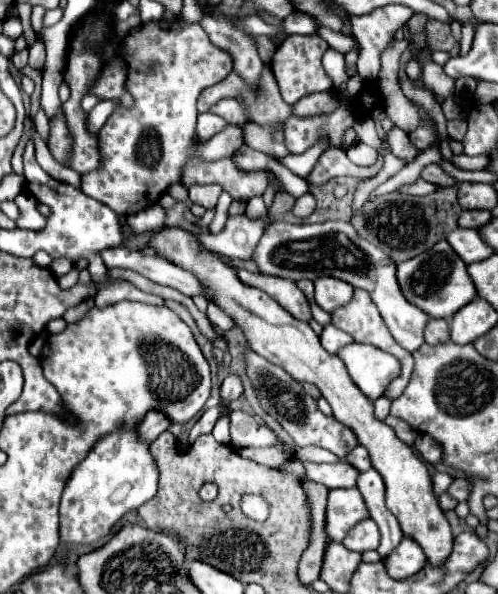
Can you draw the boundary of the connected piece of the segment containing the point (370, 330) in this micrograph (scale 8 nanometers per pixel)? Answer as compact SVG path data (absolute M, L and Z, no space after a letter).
M355 289L355 295L353 295L351 303L347 303L347 305L343 305L343 307L339 307L339 309L335 309L335 311L331 313L331 325L335 325L337 329L349 333L349 335L353 337L353 341L375 345L375 347L379 347L379 349L395 355L395 357L401 361L401 375L397 375L397 377L389 383L389 387L387 387L387 391L385 391L385 395L387 395L391 401L397 399L397 397L405 391L405 387L407 387L407 383L409 383L409 379L411 379L411 373L413 373L413 355L411 355L409 351L405 351L405 349L393 339L393 335L389 333L387 325L383 323L383 317L379 315L375 303L369 299L367 291Z

